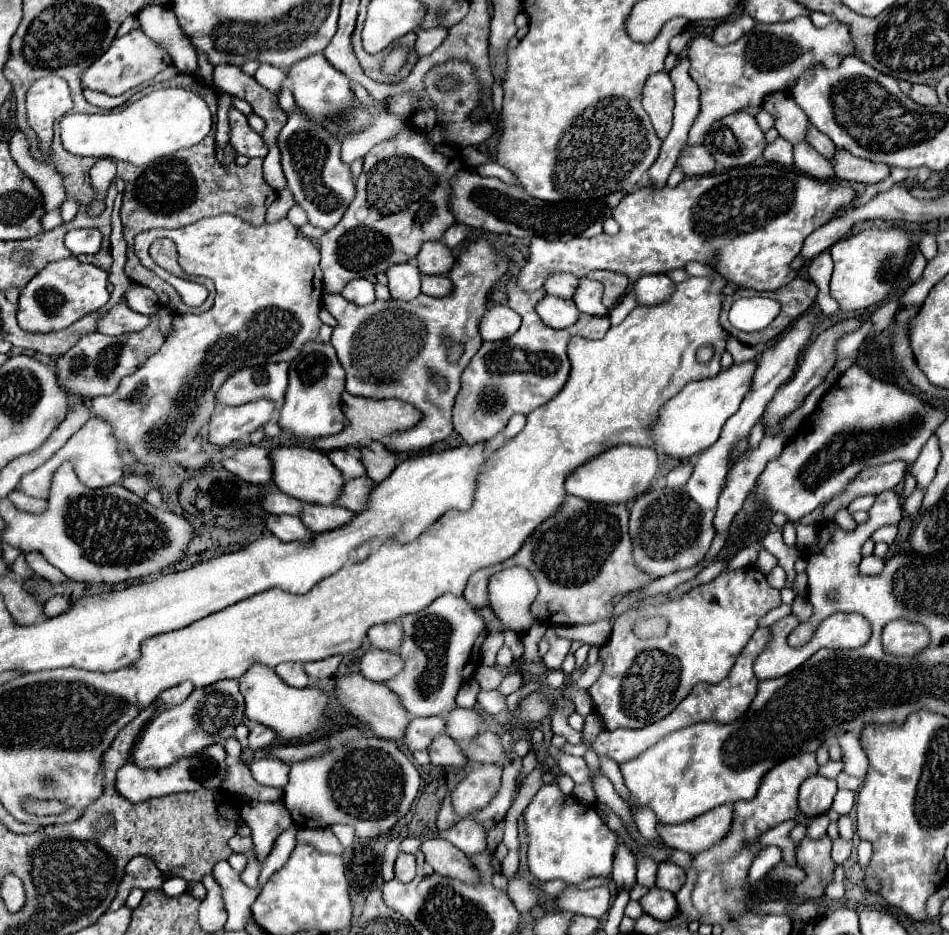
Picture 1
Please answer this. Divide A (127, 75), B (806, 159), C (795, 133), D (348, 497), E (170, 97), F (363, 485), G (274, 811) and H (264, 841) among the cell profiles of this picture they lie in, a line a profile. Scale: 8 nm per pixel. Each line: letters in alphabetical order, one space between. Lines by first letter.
A
B
C
D F
E
G H

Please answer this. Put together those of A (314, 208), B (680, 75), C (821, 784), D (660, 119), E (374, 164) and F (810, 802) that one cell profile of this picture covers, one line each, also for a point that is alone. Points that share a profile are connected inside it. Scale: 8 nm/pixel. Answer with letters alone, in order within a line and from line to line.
A
B
C F
D
E

